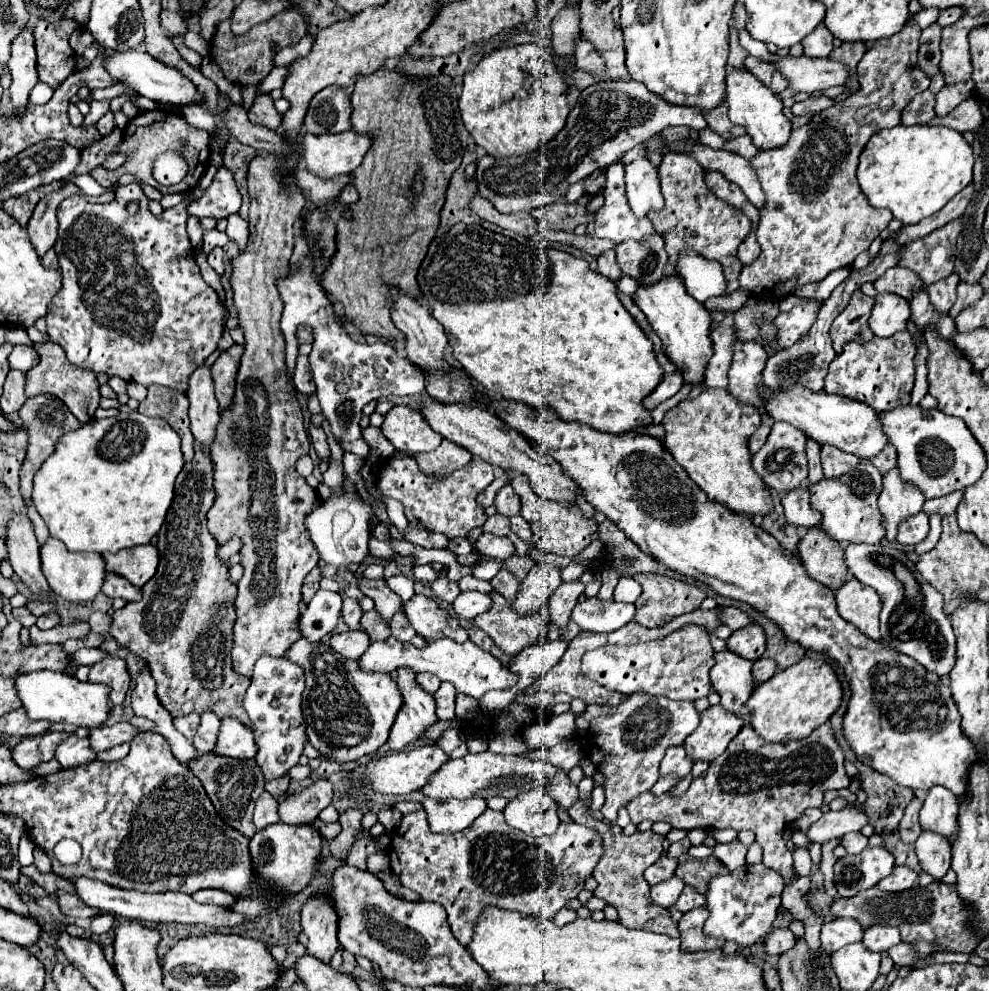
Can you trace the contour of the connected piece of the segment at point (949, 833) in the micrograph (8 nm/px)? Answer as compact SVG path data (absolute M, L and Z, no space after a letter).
M942 786L932 788L926 794L926 802L920 810L920 826L922 830L944 836L946 840L954 840L958 832L958 800L954 794Z

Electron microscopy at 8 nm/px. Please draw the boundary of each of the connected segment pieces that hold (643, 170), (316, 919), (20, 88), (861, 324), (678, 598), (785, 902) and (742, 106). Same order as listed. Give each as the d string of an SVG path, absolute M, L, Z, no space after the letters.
M636 146L620 156L624 164L624 180L626 180L626 198L632 212L642 218L648 210L660 210L664 206L660 194L658 166L654 166L646 158L646 148Z
M312 894L302 906L302 932L306 934L306 948L322 962L330 962L338 950L338 914L334 902L324 894Z
M26 26L14 40L12 40L12 52L8 60L8 70L12 74L12 86L10 86L10 98L12 104L22 112L28 104L28 96L38 82L36 72L36 50L34 50L34 36L32 26Z
M856 290L852 294L848 306L836 316L836 320L830 328L830 336L832 336L836 352L840 352L844 348L844 344L850 340L868 342L874 338L872 330L868 328L872 302L874 302L874 298L864 296L860 290Z
M634 574L634 580L642 586L642 594L640 598L634 602L636 606L636 622L640 622L642 626L646 628L656 628L656 626L664 626L666 622L670 622L672 618L676 616L682 616L686 612L694 612L696 608L700 608L700 604L704 602L706 594L698 588L698 586L688 586L686 582L680 582L680 580L674 580L674 578L668 578L666 574Z
M796 878L790 884L786 884L784 892L782 892L782 906L798 920L804 924L804 938L808 942L811 951L816 951L820 948L820 928L824 924L824 918L816 916L814 910L810 908L808 900L804 900L804 896L810 890L810 878Z
M728 68L726 74L726 100L728 100L728 116L734 124L746 128L746 134L752 138L752 144L758 150L772 150L780 148L790 140L792 122L782 112L782 100L766 88L754 74L748 70L742 72L738 68Z

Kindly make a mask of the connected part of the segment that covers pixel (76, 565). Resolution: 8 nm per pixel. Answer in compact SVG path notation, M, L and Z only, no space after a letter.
M48 538L40 546L40 560L42 560L42 572L46 576L48 586L60 594L64 600L72 602L90 602L98 592L104 582L106 570L104 570L104 560L100 554L88 554L88 552L70 552L60 540Z

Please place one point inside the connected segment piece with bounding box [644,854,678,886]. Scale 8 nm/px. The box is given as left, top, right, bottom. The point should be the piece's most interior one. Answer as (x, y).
(664, 869)

